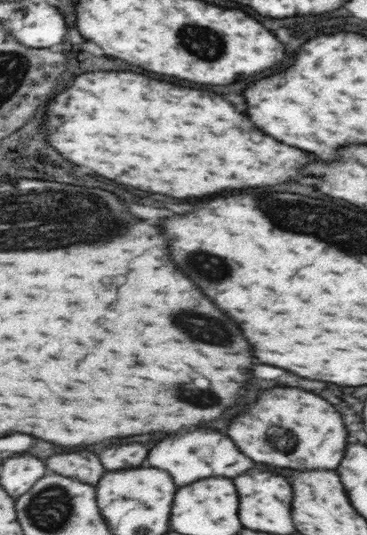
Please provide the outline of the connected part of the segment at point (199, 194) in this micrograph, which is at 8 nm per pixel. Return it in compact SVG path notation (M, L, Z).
M92 72L78 76L72 86L48 104L44 126L50 144L70 162L88 166L96 174L120 184L172 198L210 198L206 194L226 194L228 188L234 192L286 184L302 176L302 168L312 162L308 152L286 146L268 134L264 136L248 116L234 112L232 104L222 96L150 80L134 72Z

